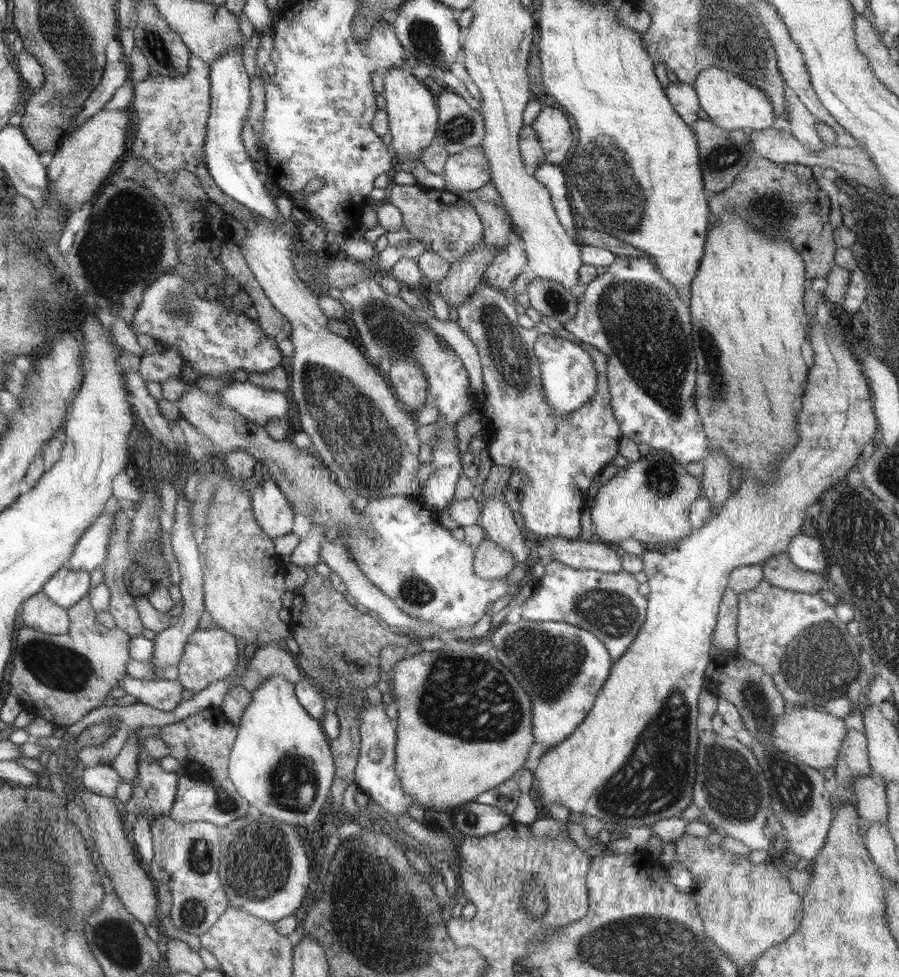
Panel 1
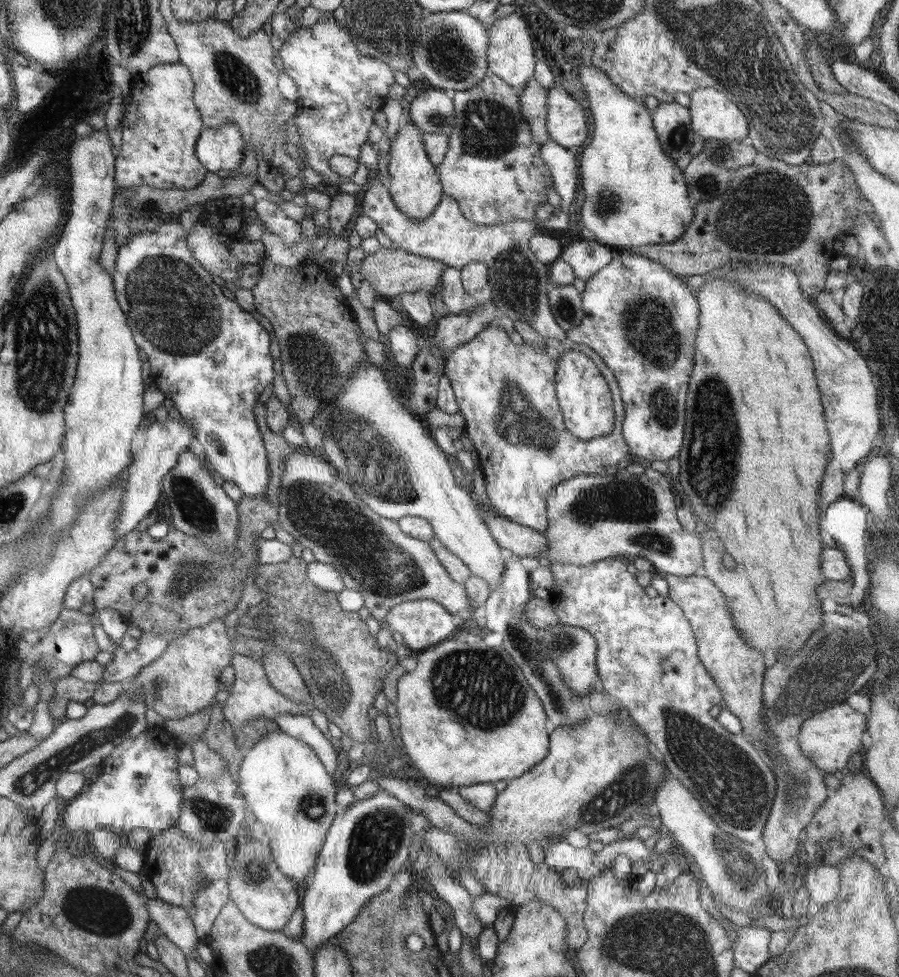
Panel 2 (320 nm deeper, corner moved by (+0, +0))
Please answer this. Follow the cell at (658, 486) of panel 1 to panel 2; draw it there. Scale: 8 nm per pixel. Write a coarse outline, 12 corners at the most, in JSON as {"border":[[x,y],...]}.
{"border":[[579,475],[547,498],[544,565],[703,566],[698,531],[645,475]]}

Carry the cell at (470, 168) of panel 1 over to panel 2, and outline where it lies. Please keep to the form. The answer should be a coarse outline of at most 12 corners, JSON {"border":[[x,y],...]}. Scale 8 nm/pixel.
{"border":[[456,91],[436,169],[462,214],[535,221],[554,183],[519,95]]}

